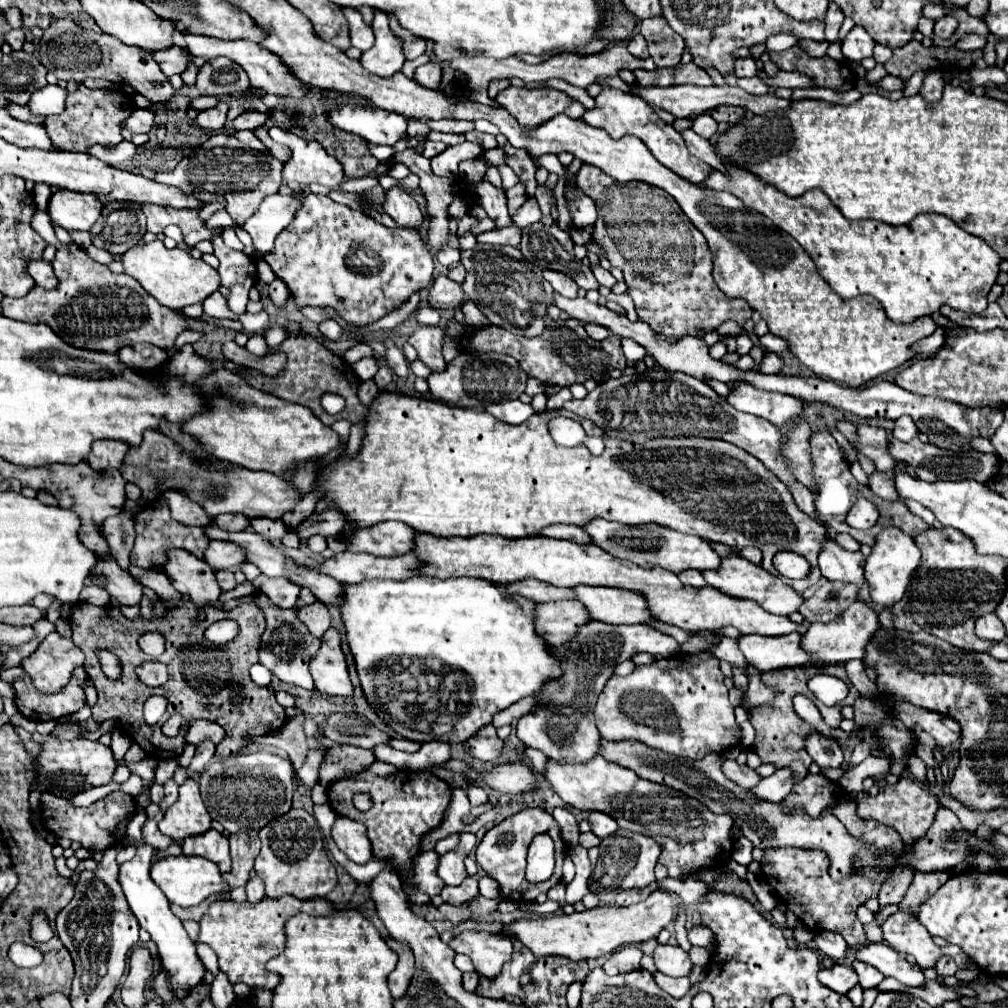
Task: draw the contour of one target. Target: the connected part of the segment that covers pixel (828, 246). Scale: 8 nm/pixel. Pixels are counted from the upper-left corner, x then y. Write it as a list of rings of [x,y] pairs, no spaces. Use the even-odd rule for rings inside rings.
[[[726,165],[726,169],[728,175],[724,177],[722,173],[712,169],[704,185],[708,189],[728,191],[736,195],[744,205],[766,215],[780,229],[792,235],[812,257],[820,277],[824,277],[824,281],[838,295],[842,297],[856,297],[864,293],[872,295],[882,303],[886,315],[894,323],[908,323],[918,317],[932,315],[942,305],[950,305],[952,309],[970,311],[970,313],[982,313],[986,309],[988,305],[986,295],[990,287],[996,283],[1000,271],[998,263],[1002,261],[1002,257],[984,239],[966,233],[952,219],[938,213],[920,213],[908,225],[884,225],[884,221],[848,221],[840,213],[840,209],[836,209],[836,205],[828,201],[828,195],[822,189],[810,189],[800,197],[788,197],[780,193],[774,185],[760,181],[760,177],[748,173],[746,169],[740,169],[738,165]]]

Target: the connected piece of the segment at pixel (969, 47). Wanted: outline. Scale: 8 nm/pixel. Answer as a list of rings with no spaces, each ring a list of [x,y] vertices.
[[[964,35],[958,39],[956,47],[962,49],[962,51],[974,51],[974,49],[984,49],[986,45],[986,37],[980,37],[980,35]]]

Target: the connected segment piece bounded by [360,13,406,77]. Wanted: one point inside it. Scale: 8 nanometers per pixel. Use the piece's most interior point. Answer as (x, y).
(385, 58)

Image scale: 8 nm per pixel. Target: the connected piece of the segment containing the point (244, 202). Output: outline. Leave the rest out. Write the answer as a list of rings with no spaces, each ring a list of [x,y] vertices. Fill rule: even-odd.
[[[216,133],[204,145],[196,147],[192,155],[184,157],[174,171],[158,173],[154,179],[178,187],[202,203],[222,203],[234,223],[240,225],[256,213],[264,197],[280,189],[282,163],[270,153],[242,147],[232,135]]]

